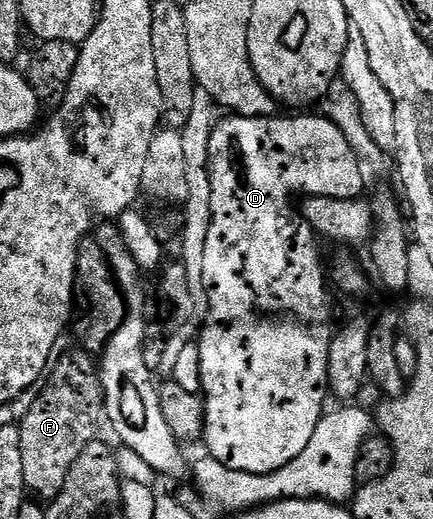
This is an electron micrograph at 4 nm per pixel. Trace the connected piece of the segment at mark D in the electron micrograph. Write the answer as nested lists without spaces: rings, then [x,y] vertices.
[[[297,113],[294,119],[277,119],[278,117],[262,117],[260,119],[243,119],[240,117],[225,117],[221,120],[218,127],[211,133],[210,153],[209,153],[209,177],[211,185],[211,223],[210,232],[207,233],[206,248],[204,252],[204,262],[199,266],[201,273],[201,287],[205,290],[205,303],[209,306],[209,316],[204,316],[203,326],[199,331],[199,361],[201,362],[201,391],[205,401],[205,433],[203,436],[204,446],[209,446],[208,454],[215,460],[219,461],[229,471],[238,471],[239,473],[247,473],[248,475],[269,475],[273,471],[278,471],[287,466],[291,461],[295,461],[295,457],[299,457],[299,453],[303,453],[303,449],[307,449],[307,441],[311,441],[311,437],[315,433],[315,429],[319,425],[319,421],[323,418],[323,412],[326,410],[325,397],[327,399],[328,388],[328,351],[329,342],[331,340],[331,329],[329,331],[329,299],[325,296],[325,279],[327,283],[327,275],[321,272],[321,259],[317,256],[317,247],[313,244],[314,236],[308,230],[302,229],[293,235],[293,215],[295,219],[295,207],[289,204],[289,195],[301,195],[300,197],[312,197],[314,195],[322,195],[328,199],[356,199],[362,193],[361,190],[367,187],[367,181],[359,173],[359,161],[355,157],[353,147],[347,141],[347,137],[337,128],[332,120],[325,117],[321,113],[316,115],[305,115],[309,113]]]

